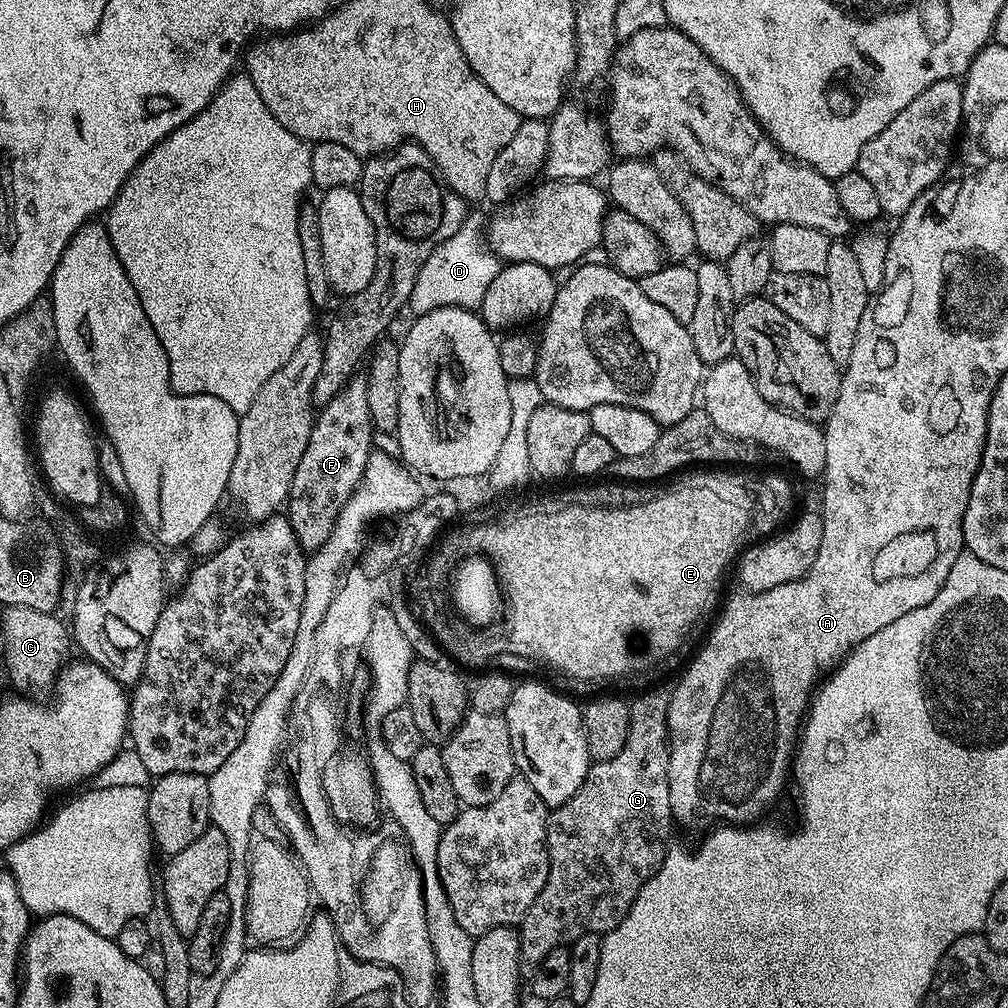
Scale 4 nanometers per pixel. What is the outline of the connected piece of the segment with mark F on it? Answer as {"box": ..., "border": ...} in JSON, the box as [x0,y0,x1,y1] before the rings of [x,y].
{"box":[286,394,374,553],"border":[[[339,394],[315,413],[308,445],[294,470],[286,501],[288,521],[305,553],[315,552],[326,542],[344,503],[363,479],[368,456],[374,451],[373,433],[362,394]]]}

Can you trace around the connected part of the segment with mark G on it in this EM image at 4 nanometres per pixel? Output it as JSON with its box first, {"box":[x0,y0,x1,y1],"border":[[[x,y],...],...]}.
{"box":[520,692,674,974],"border":[[[644,692],[629,703],[630,730],[626,746],[609,760],[597,760],[589,767],[582,786],[570,802],[548,813],[548,861],[550,870],[542,894],[534,898],[534,906],[520,919],[520,967],[531,974],[550,954],[565,942],[582,938],[582,934],[609,932],[630,910],[638,890],[660,869],[669,847],[668,835],[674,829],[670,806],[668,777],[668,696],[660,692]]]}

